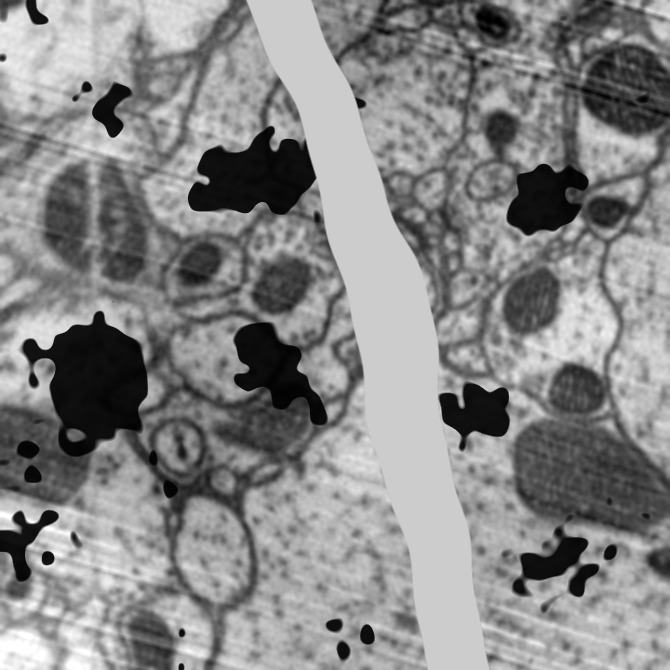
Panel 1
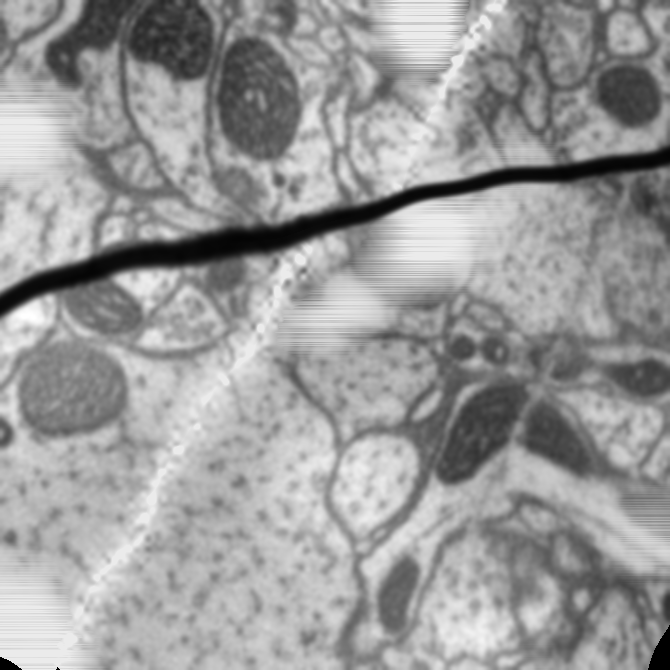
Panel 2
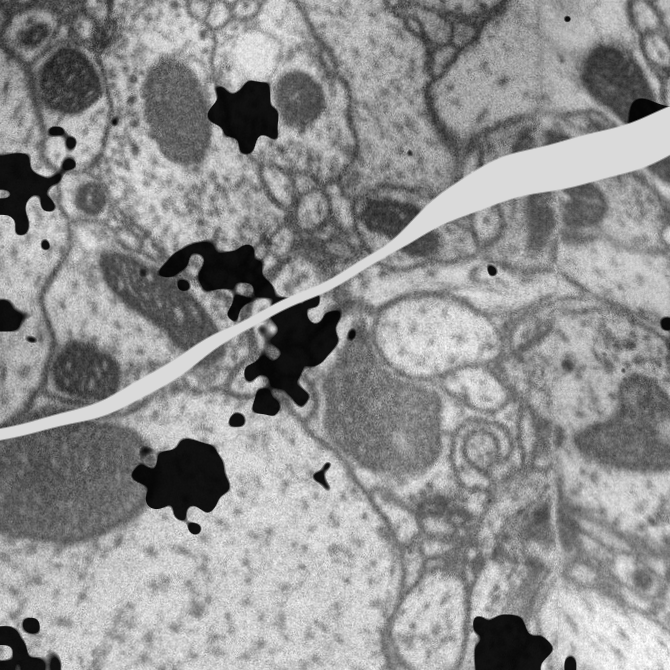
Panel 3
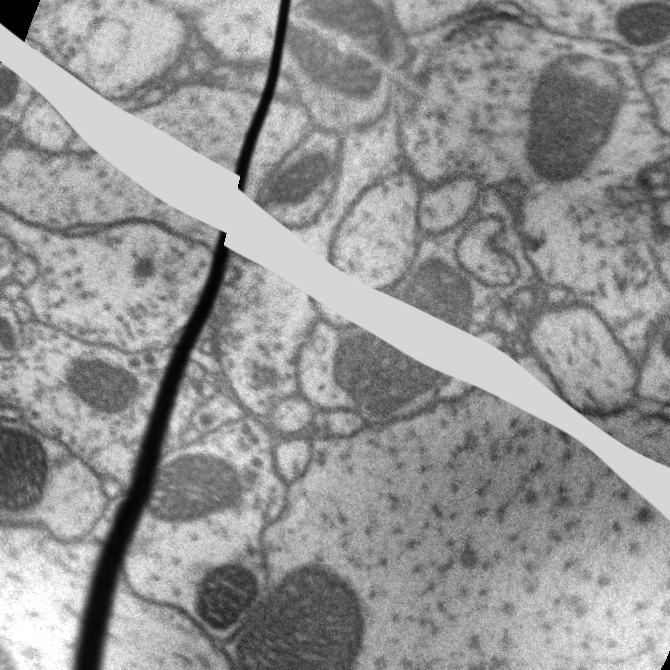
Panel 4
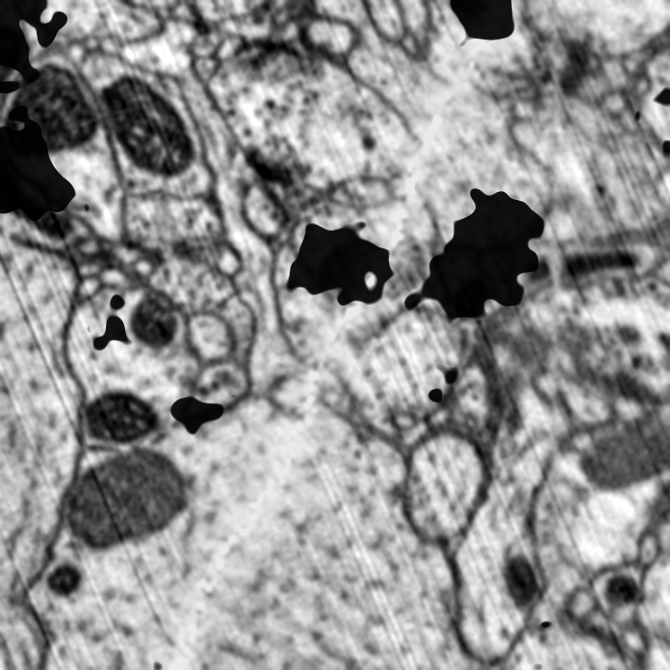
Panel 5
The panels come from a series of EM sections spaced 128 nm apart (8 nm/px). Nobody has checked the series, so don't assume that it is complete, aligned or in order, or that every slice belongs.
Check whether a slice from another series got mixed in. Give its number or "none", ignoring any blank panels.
none

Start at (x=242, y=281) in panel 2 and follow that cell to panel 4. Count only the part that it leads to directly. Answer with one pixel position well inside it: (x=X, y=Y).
(x=216, y=411)

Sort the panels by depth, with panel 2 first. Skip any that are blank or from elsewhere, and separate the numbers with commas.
2, 5, 1, 4, 3

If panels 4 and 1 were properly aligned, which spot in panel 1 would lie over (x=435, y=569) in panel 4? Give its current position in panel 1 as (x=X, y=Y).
(x=476, y=540)

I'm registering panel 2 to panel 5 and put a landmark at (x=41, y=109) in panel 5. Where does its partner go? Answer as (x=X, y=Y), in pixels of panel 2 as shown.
(x=174, y=25)

